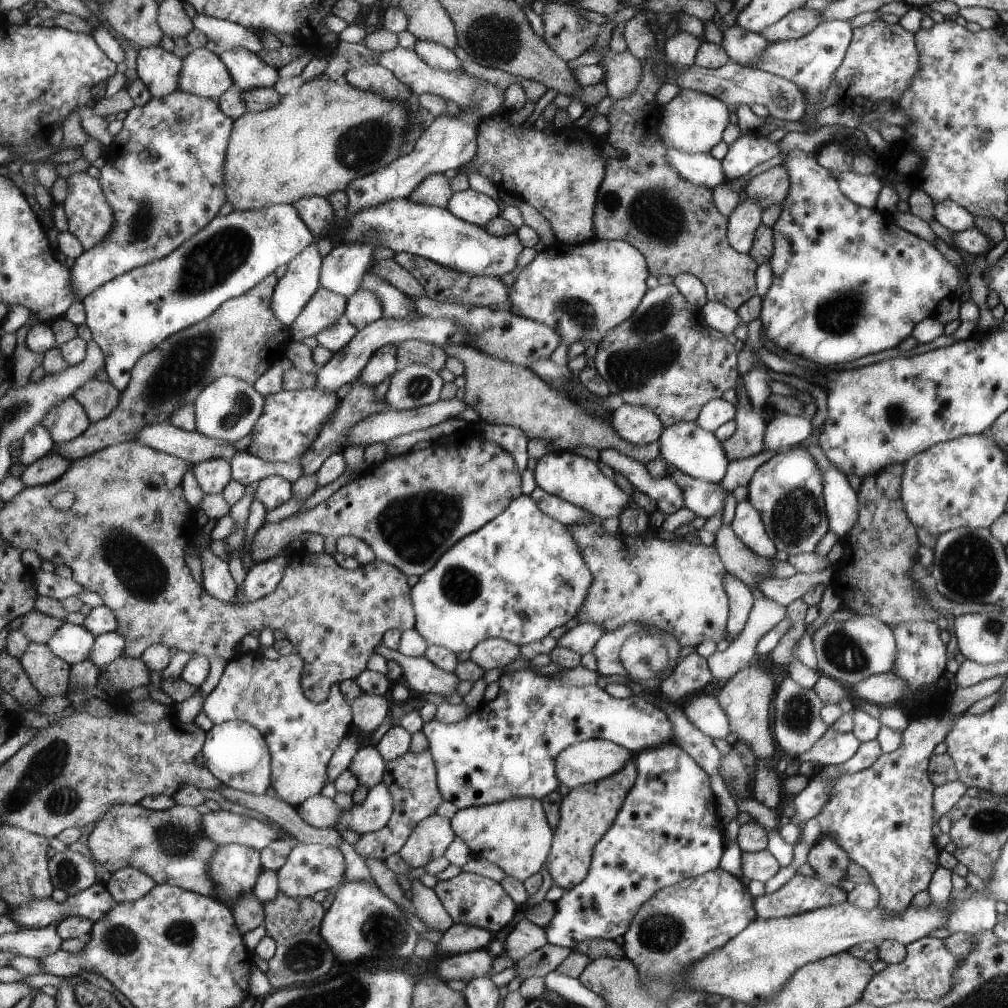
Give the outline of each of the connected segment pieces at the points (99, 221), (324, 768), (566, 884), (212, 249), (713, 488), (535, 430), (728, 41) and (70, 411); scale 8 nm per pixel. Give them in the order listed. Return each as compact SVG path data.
M84 171L67 178L69 192L64 202L70 220L70 231L75 233L84 244L86 251L97 246L109 233L115 222L115 211L106 197L101 181L87 176Z
M259 651L238 654L226 663L218 685L203 702L203 711L214 725L227 721L245 721L265 735L272 754L272 786L279 798L296 806L323 790L323 786L328 783L328 766L333 755L354 725L352 702L343 694L340 683L332 686L325 702L309 700L302 686L304 666L304 658L297 652L275 660L264 659Z
M629 760L619 772L601 781L577 785L562 797L555 836L552 838L552 846L545 864L548 866L549 876L559 888L568 891L584 880L596 842L611 826L623 799L635 782L636 763Z
M277 203L261 210L233 210L226 216L216 216L168 257L130 270L92 290L83 300L88 314L86 324L104 352L110 382L120 391L125 390L132 381L133 367L145 353L168 336L211 316L229 299L248 293L316 241L317 236L305 224L295 205Z
M665 462L667 475L681 489L683 506L695 516L709 518L712 514L723 509L725 491L717 483L708 483L691 478L674 468L671 463Z
M462 344L445 345L442 349L448 357L455 357L463 363L464 397L462 400L477 412L481 422L519 428L527 440L544 440L555 451L571 452L574 449L602 451L604 448L613 448L644 465L660 456L657 441L646 445L634 445L623 440L613 430L609 420L602 421L584 413L567 397L547 386L527 367L497 360Z
M733 24L722 31L720 45L727 53L729 61L750 68L754 58L766 49L767 43L763 35Z
M69 397L54 406L42 423L59 444L79 438L91 426L92 420L82 404L75 397Z

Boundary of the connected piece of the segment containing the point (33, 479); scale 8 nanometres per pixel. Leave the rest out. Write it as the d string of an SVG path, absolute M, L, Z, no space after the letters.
M49 453L21 470L26 487L43 486L59 480L71 466L71 461L59 453Z

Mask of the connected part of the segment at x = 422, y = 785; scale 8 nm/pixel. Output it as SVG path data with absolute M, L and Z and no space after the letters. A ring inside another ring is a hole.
M429 748L420 754L413 754L409 751L388 762L386 767L387 772L384 774L383 782L387 783L392 790L396 810L387 826L378 831L359 835L359 840L353 845L353 848L363 859L372 858L386 861L394 854L400 853L414 828L423 819L431 816L435 807L443 801L440 791L436 787L436 765Z

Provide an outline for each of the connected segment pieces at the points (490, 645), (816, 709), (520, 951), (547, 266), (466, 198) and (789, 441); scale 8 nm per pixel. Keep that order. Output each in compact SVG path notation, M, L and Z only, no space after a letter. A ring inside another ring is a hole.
M497 637L482 640L469 651L469 660L484 671L511 668L518 664L519 656L519 646Z
M789 676L781 680L773 697L772 725L773 736L783 757L791 760L807 753L829 728L820 715L823 705L812 688L800 687Z
M523 917L505 938L503 948L496 950L508 954L515 962L545 943L544 929Z
M595 238L573 246L555 242L538 252L529 264L515 273L514 282L508 287L508 310L552 328L567 347L577 341L586 347L603 340L620 322L632 316L647 290L647 269L644 255L625 241Z
M467 187L452 194L446 209L465 222L483 227L500 214L499 207L498 200Z
M776 412L766 423L764 450L788 448L805 440L811 432L811 418Z

